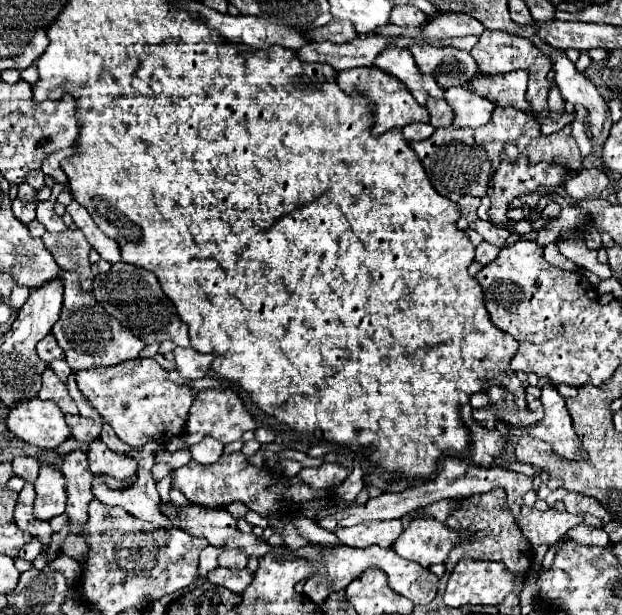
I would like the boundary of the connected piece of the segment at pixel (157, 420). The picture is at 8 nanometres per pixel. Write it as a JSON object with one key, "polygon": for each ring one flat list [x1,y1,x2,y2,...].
{"polygon":[[135,359,113,367,77,371,75,381,79,391,115,429,115,435,133,447,143,447,149,441,165,445,173,435,181,435,195,397,195,391,187,385,181,387,171,383,167,379,167,371,155,359]]}

